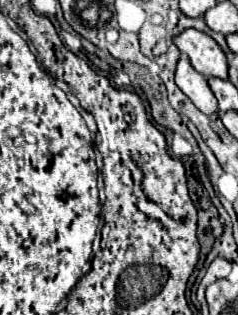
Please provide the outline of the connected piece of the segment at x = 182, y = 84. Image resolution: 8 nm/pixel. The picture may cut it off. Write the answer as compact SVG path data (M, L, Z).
M181 55L179 63L177 63L177 71L175 71L175 83L179 85L179 89L183 93L187 93L187 97L191 97L191 101L195 103L195 107L205 113L205 115L213 115L219 111L219 105L215 101L215 95L211 93L209 85L207 85L207 77L197 73L187 55Z

